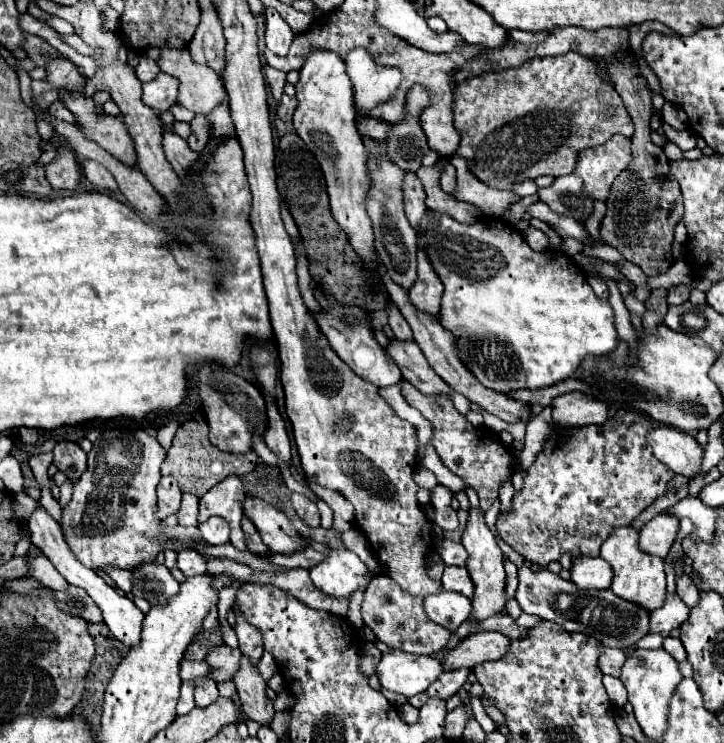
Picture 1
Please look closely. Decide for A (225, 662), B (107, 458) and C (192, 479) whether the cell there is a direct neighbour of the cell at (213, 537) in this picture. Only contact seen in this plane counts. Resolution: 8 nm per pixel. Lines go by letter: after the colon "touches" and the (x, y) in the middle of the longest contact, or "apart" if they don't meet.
A: apart
B: touches (199, 532)
C: apart

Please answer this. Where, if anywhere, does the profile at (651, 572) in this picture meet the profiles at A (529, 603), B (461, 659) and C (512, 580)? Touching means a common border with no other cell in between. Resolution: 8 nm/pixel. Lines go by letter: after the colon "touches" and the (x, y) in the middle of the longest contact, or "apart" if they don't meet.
A: touches (628, 600)
B: apart
C: apart

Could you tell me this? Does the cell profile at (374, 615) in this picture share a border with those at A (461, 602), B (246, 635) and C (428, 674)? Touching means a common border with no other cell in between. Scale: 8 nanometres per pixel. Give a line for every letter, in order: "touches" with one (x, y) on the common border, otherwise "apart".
A: touches (433, 620)
B: apart
C: touches (411, 652)

